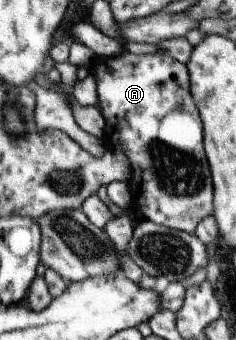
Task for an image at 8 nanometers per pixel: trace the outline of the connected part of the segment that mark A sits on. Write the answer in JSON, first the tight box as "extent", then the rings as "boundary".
{"extent":[89,50,213,234],"boundary":[[[123,50],[115,56],[95,56],[89,73],[95,82],[96,108],[105,121],[102,138],[108,150],[119,150],[128,159],[131,176],[127,184],[137,216],[192,234],[200,220],[213,214],[213,184],[203,151],[199,112],[188,90],[186,65],[162,53],[137,55]]]}

